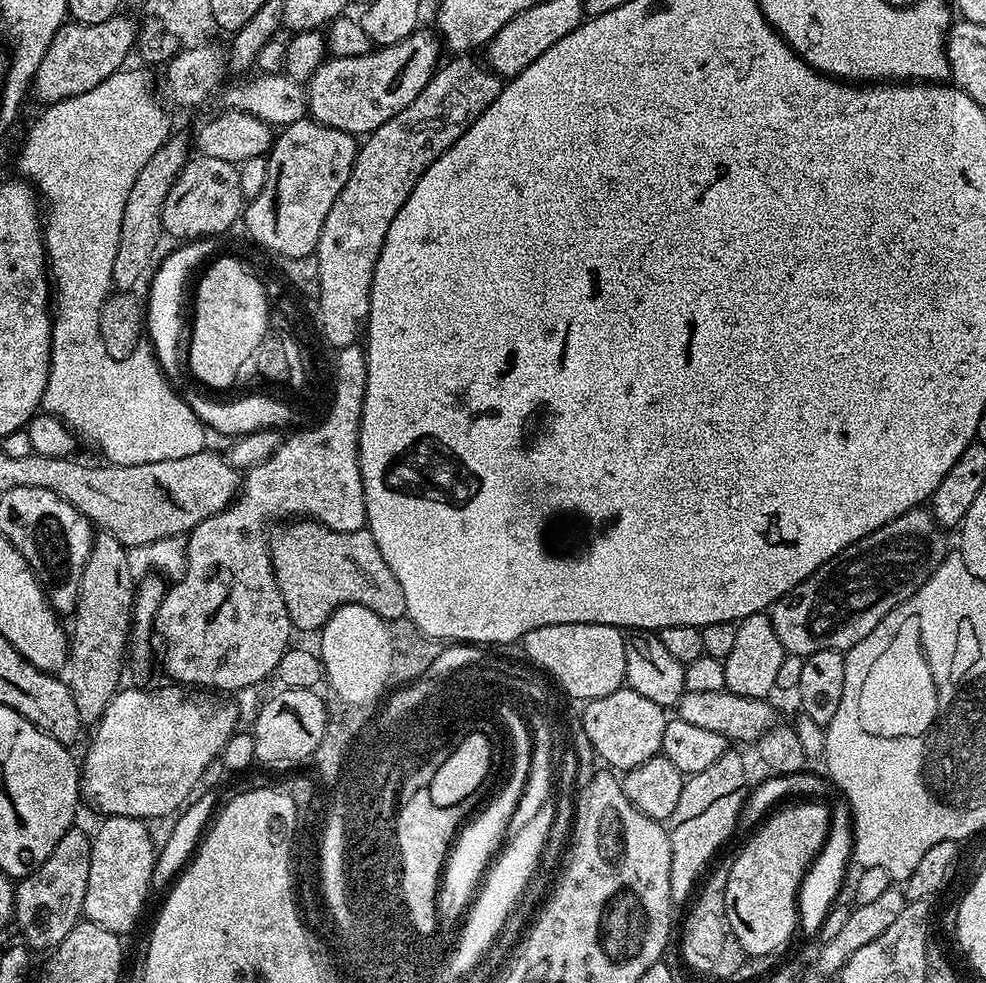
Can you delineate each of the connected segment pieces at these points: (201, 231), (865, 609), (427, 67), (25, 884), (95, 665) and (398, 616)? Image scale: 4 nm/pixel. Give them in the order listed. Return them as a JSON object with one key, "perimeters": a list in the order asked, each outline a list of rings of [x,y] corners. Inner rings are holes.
{"perimeters":[[[[193,155],[188,164],[180,171],[170,194],[166,194],[166,206],[162,206],[162,222],[164,231],[170,237],[177,236],[177,241],[191,242],[201,238],[219,237],[219,232],[224,232],[232,223],[239,221],[246,201],[240,185],[240,170],[237,165],[222,162],[222,158]]],[[[921,506],[911,508],[906,514],[894,518],[886,526],[874,530],[866,538],[830,558],[793,592],[788,592],[772,604],[770,615],[774,634],[778,634],[778,642],[782,642],[785,653],[803,657],[818,650],[845,653],[858,642],[862,642],[862,638],[866,638],[866,634],[870,634],[870,630],[874,630],[874,626],[878,626],[878,622],[882,622],[882,618],[886,618],[890,610],[913,596],[943,562],[944,557],[949,555],[948,540],[944,536],[947,536],[945,529],[937,524],[927,507]]],[[[417,30],[402,42],[377,47],[361,56],[325,59],[306,85],[311,119],[343,132],[371,134],[382,122],[390,122],[394,114],[406,110],[422,94],[442,60],[437,33],[424,31]]],[[[74,826],[69,832],[62,834],[62,842],[58,842],[58,846],[54,846],[54,854],[50,854],[50,858],[46,858],[46,862],[42,862],[42,866],[38,866],[38,870],[34,870],[16,884],[14,928],[24,935],[23,943],[29,949],[51,950],[57,948],[62,942],[62,938],[66,938],[66,934],[70,934],[70,930],[74,930],[74,926],[80,923],[84,916],[86,882],[90,882],[91,853],[92,836],[84,833],[80,826]]],[[[100,530],[95,533],[92,549],[88,555],[86,562],[86,570],[82,570],[82,586],[78,590],[78,602],[76,603],[76,611],[74,619],[70,624],[70,647],[68,649],[68,663],[66,665],[66,683],[70,694],[74,694],[74,706],[78,706],[78,714],[80,715],[81,725],[92,726],[100,719],[100,716],[106,710],[106,706],[110,706],[110,702],[115,698],[117,692],[121,691],[122,683],[120,679],[124,676],[124,655],[127,654],[128,648],[130,652],[130,637],[132,634],[132,608],[136,605],[136,589],[138,587],[137,581],[130,570],[130,562],[128,561],[128,548],[118,542],[118,538],[114,538],[110,533]]],[[[292,518],[287,522],[277,523],[268,532],[268,554],[272,558],[272,573],[278,582],[282,602],[286,602],[290,622],[297,633],[315,633],[324,627],[340,607],[347,604],[368,607],[386,620],[402,620],[408,615],[406,594],[402,594],[402,586],[398,578],[394,578],[394,570],[386,566],[386,558],[382,558],[378,542],[374,542],[372,533],[367,530],[335,532],[316,520]]]]}

